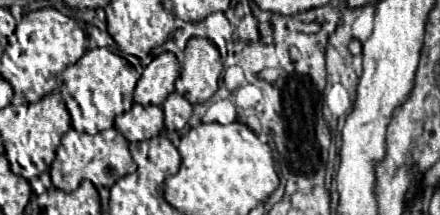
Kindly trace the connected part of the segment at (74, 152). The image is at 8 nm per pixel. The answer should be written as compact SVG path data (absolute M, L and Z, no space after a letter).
M70 129L64 137L62 137L62 145L56 151L56 159L50 165L50 177L52 177L52 185L70 193L74 189L78 189L78 185L88 179L94 183L94 187L98 189L98 193L104 197L108 197L108 189L124 175L134 173L136 165L134 159L128 151L128 141L122 137L122 133L118 133L116 129L106 129L102 133L96 135L88 135L88 133L78 133L74 129Z

